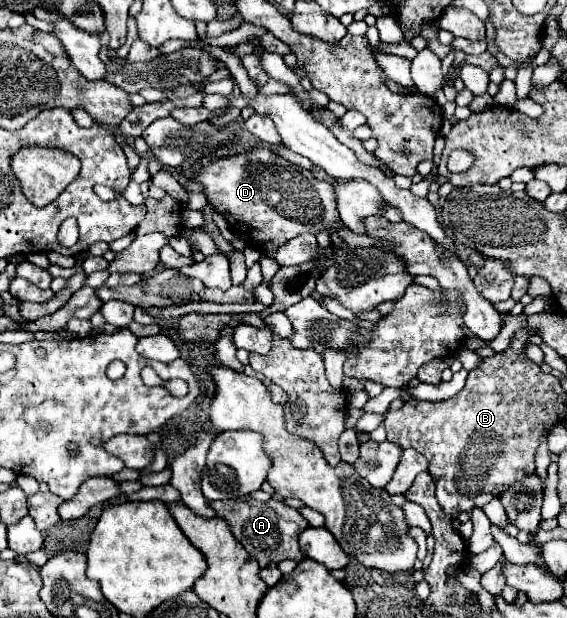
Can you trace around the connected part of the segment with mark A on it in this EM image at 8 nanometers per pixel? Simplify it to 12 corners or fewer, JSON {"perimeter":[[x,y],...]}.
{"perimeter":[[279,500],[209,502],[231,534],[267,568],[305,556],[309,524]]}

